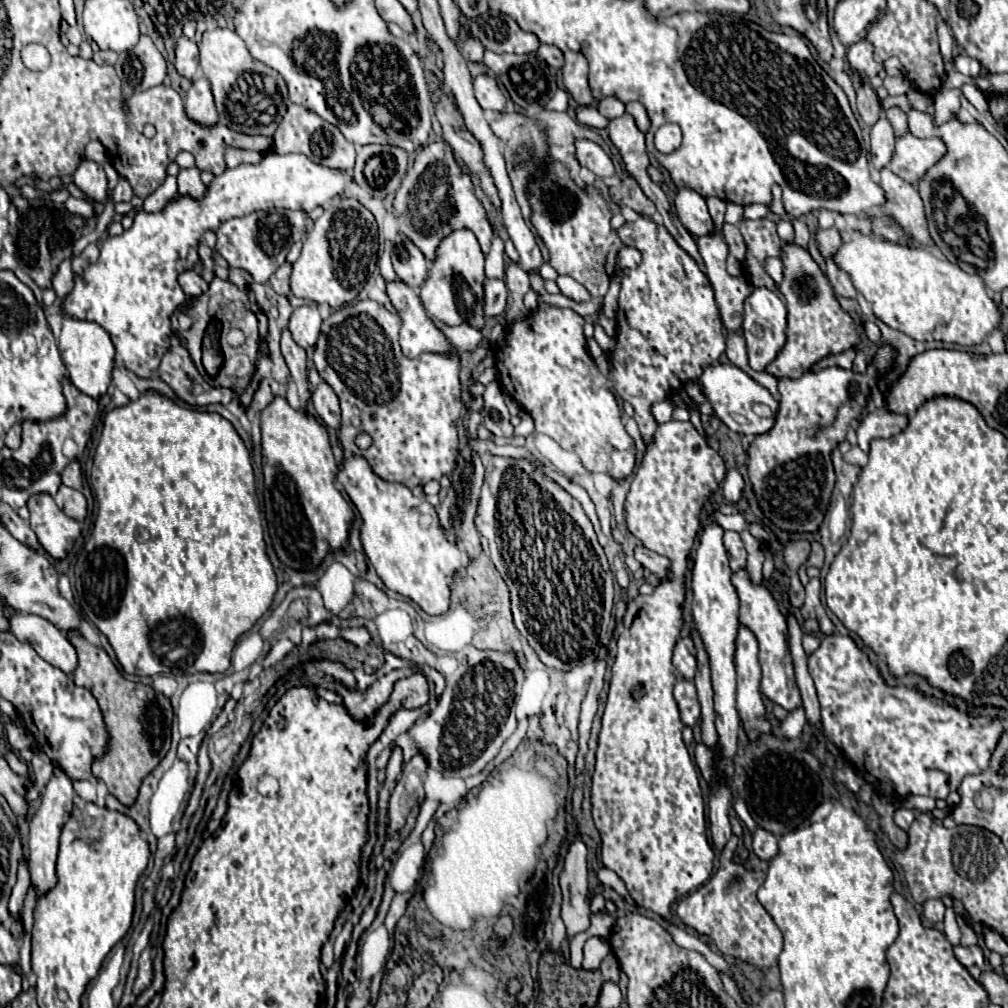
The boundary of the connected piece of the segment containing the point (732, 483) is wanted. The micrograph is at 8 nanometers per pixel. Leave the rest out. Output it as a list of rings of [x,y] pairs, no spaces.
[[[730,470],[726,474],[724,484],[722,484],[722,492],[724,492],[726,502],[732,502],[732,504],[736,504],[744,498],[744,480],[738,470]]]

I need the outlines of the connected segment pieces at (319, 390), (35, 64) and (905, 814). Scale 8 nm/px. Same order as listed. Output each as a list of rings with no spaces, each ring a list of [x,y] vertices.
[[[320,382],[320,384],[312,390],[312,404],[314,404],[316,416],[318,416],[326,426],[338,430],[338,426],[340,426],[338,396],[334,394],[334,390],[332,390],[326,382]]]
[[[28,44],[22,50],[22,62],[30,70],[46,70],[50,64],[50,54],[42,44]]]
[[[898,808],[896,814],[894,814],[894,822],[896,822],[900,828],[908,830],[908,826],[914,822],[914,812],[912,812],[912,810],[906,810],[906,808]]]

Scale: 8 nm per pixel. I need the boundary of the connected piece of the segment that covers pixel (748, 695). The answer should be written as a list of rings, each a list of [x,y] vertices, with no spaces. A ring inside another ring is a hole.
[[[740,624],[738,628],[734,662],[736,662],[736,674],[738,674],[736,708],[750,740],[756,740],[760,734],[770,732],[770,722],[766,720],[766,710],[760,694],[758,642],[756,642],[756,636],[744,624]]]

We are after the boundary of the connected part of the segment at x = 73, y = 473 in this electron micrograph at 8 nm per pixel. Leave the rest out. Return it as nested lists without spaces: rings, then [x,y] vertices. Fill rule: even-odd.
[[[72,460],[64,468],[64,472],[62,472],[62,484],[70,486],[70,488],[76,488],[76,490],[82,490],[82,470],[80,470],[78,460]]]

